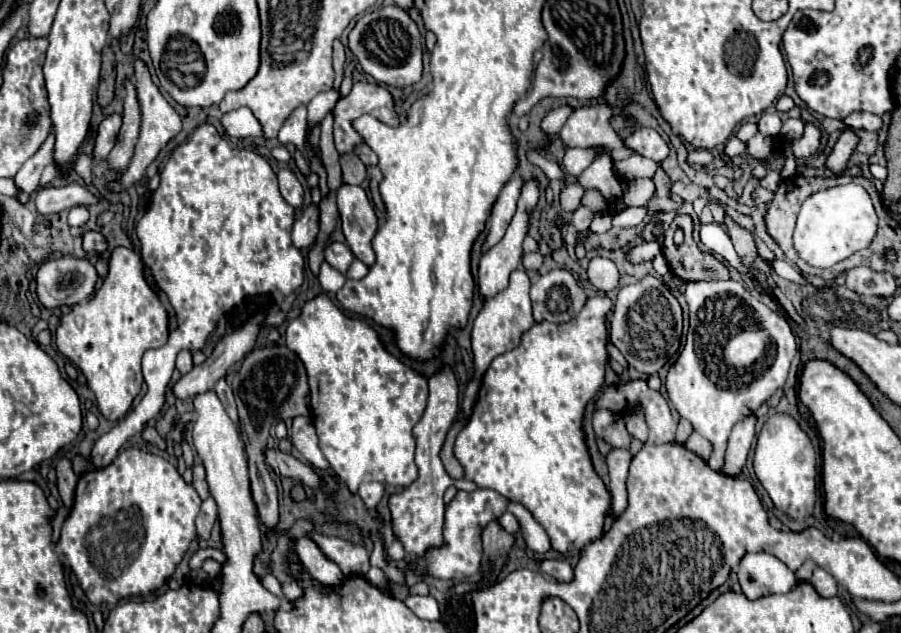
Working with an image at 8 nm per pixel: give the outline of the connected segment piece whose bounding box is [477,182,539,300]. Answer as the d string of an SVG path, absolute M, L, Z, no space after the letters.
M525 182L523 186L523 192L521 192L521 198L517 202L517 212L505 232L505 236L501 238L499 244L495 244L479 262L479 276L477 276L477 286L479 286L479 298L481 300L487 300L487 298L493 298L493 294L499 294L501 290L505 290L505 286L509 286L509 274L519 266L521 262L521 242L523 238L527 236L527 226L529 226L529 216L527 212L535 206L539 198L539 190L537 190L537 182Z

